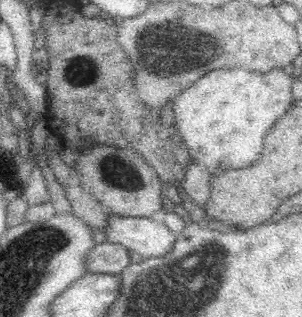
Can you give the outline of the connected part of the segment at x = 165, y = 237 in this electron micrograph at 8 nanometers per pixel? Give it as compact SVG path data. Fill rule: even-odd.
M114 213L107 218L107 225L103 228L103 232L106 242L121 244L141 255L142 259L165 255L178 237L178 234L168 229L164 222L158 223L151 217L123 217Z

